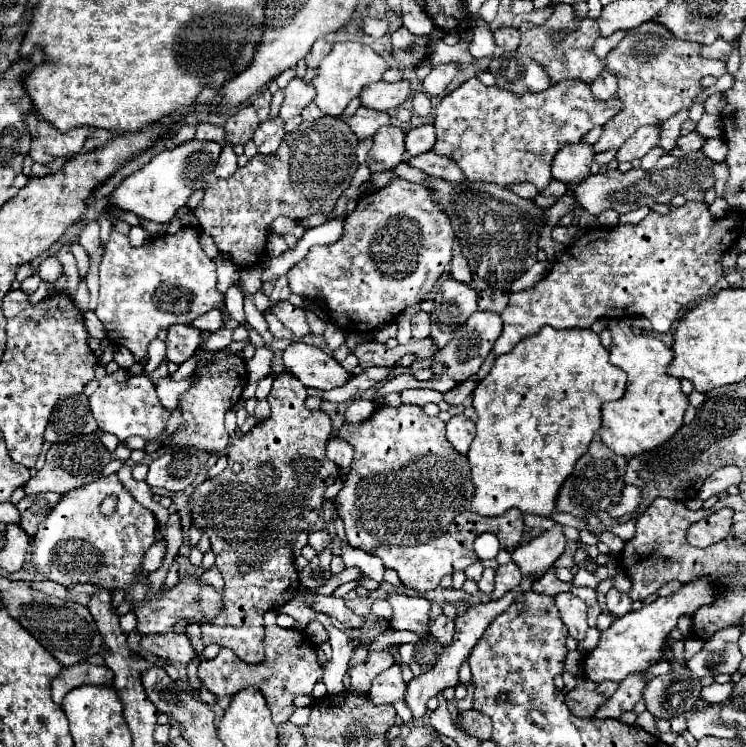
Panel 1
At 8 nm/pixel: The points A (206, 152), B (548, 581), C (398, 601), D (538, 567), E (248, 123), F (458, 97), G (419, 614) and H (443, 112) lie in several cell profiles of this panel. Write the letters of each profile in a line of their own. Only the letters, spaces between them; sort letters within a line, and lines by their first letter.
A
B
C G
D
E
F H

